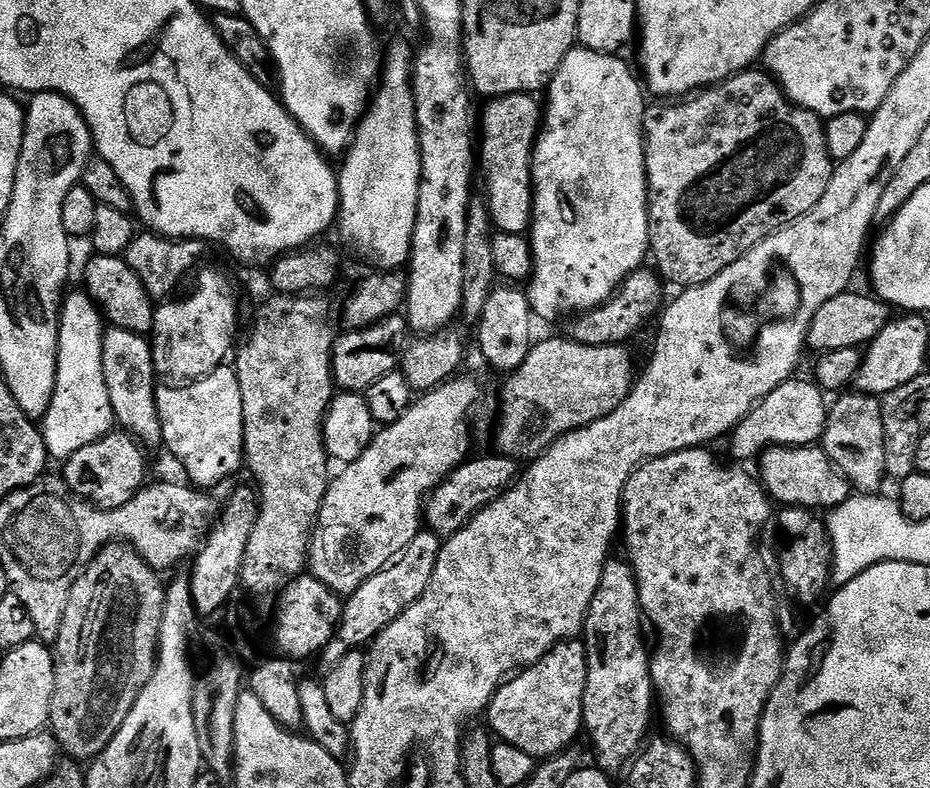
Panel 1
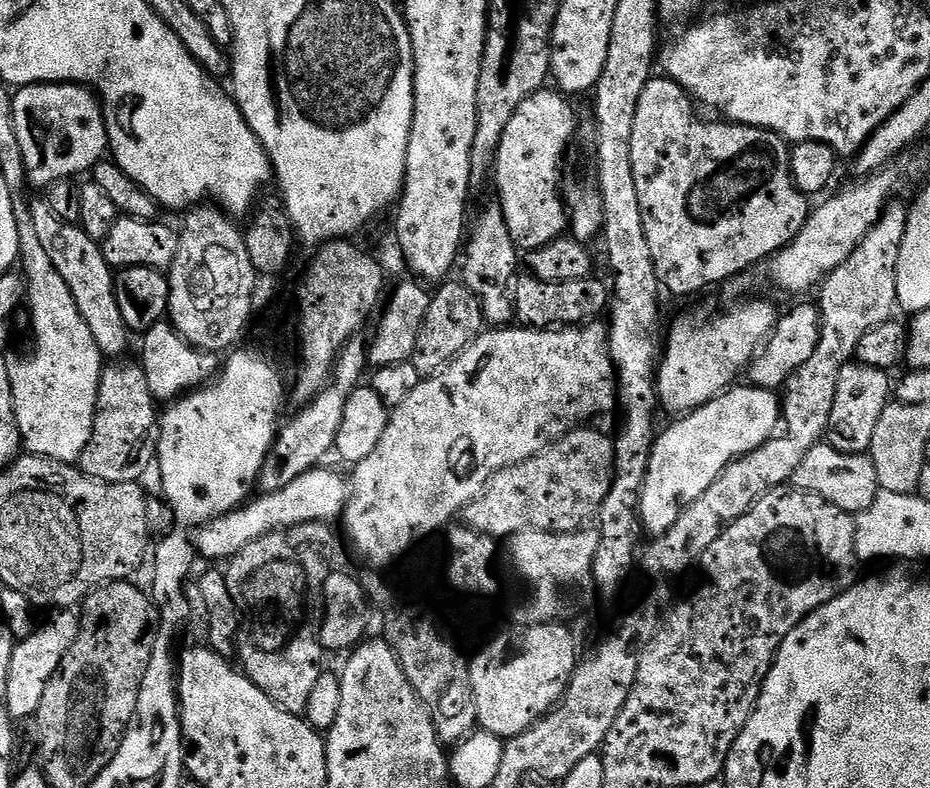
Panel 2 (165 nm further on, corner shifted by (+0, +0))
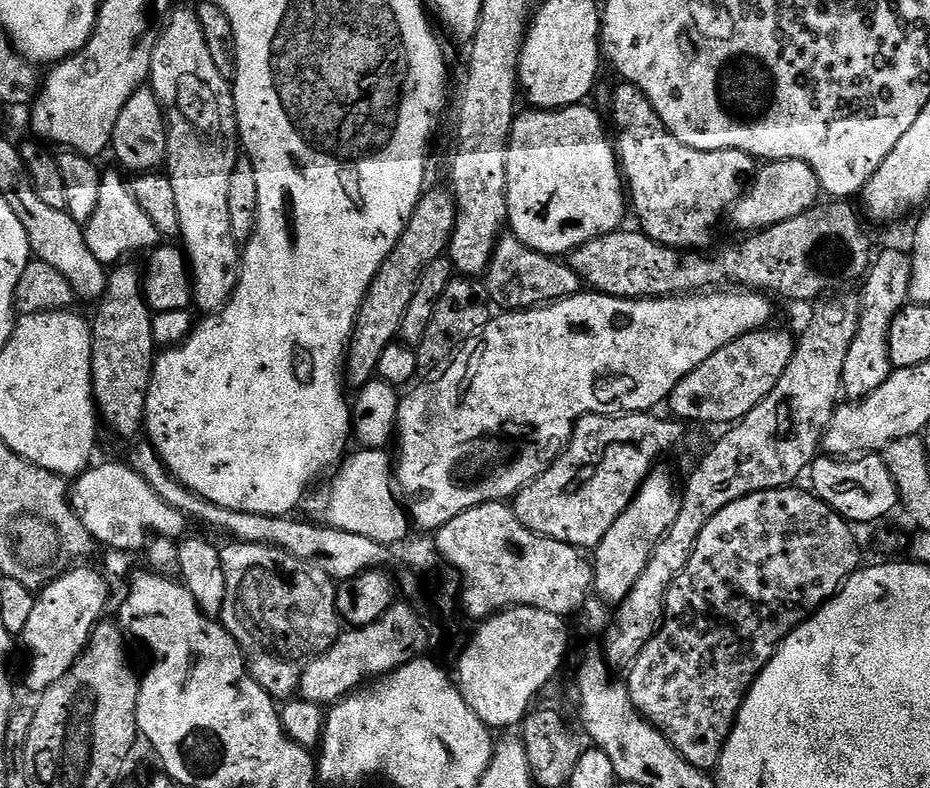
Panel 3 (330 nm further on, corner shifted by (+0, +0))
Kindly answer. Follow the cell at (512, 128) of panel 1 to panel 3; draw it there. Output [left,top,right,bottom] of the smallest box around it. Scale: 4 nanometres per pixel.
[506,103,626,258]

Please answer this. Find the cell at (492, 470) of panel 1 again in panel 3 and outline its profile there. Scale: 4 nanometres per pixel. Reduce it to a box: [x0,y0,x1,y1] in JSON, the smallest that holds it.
[514,412,684,550]

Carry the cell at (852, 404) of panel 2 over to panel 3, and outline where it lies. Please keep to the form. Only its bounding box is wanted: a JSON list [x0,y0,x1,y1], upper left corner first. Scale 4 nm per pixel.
[840,248,912,402]

